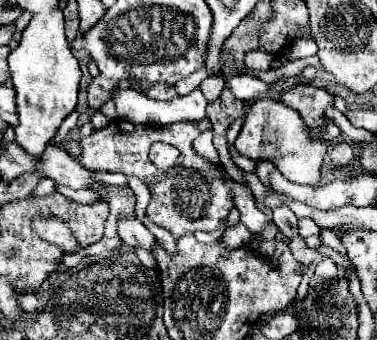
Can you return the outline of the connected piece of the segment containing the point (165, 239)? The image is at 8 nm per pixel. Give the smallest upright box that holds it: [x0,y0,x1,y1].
[149,225,175,253]

